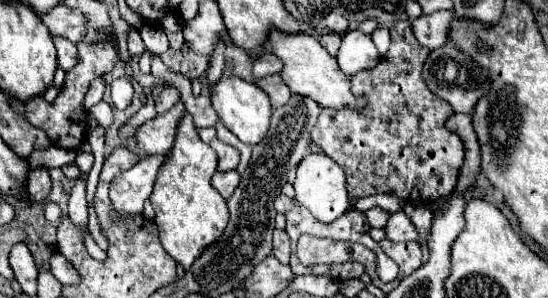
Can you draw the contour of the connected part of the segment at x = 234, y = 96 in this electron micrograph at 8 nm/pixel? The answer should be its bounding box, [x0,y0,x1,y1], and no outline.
[211,76,271,146]

